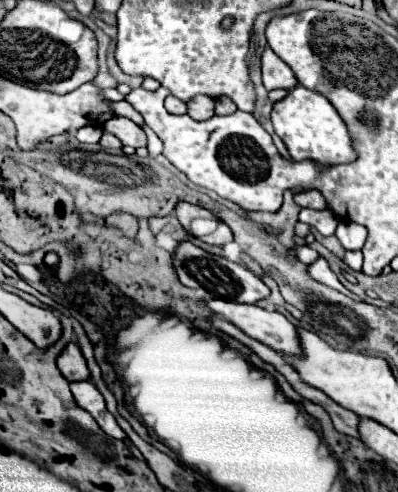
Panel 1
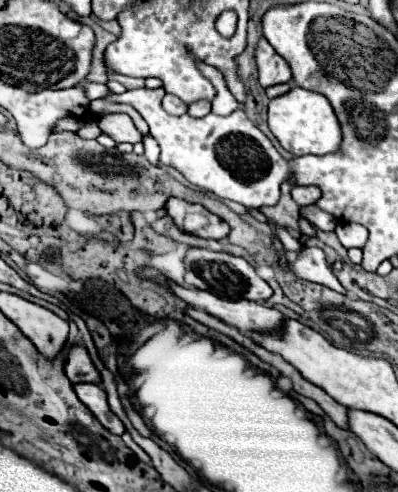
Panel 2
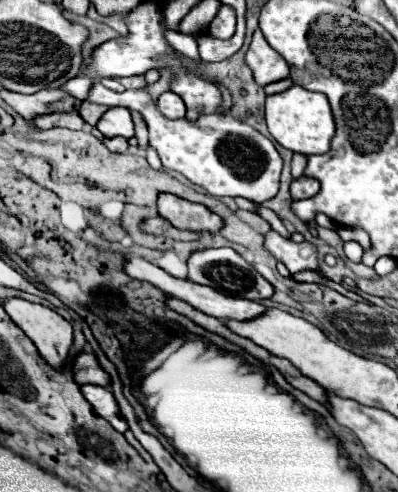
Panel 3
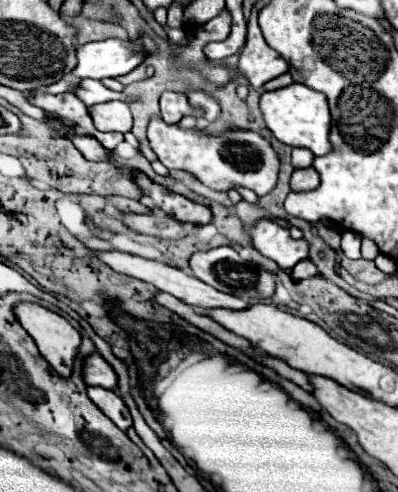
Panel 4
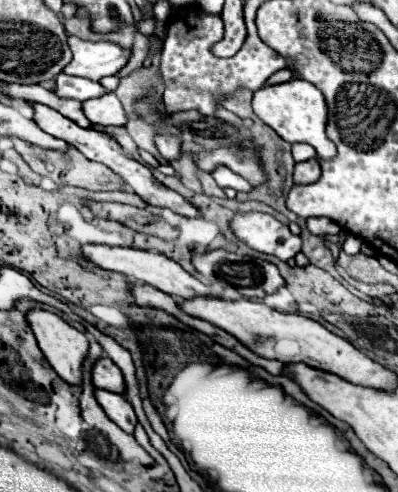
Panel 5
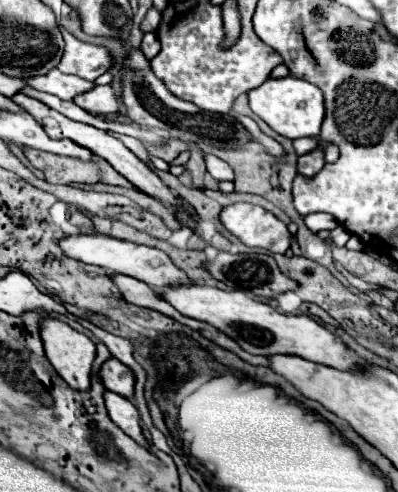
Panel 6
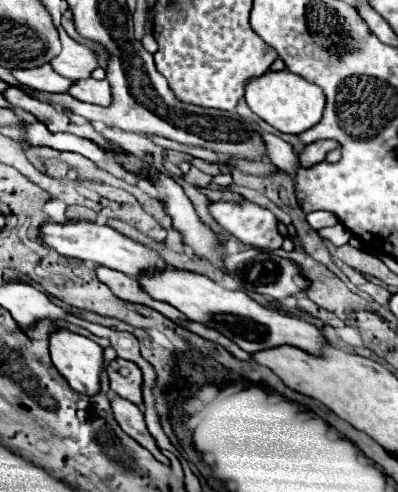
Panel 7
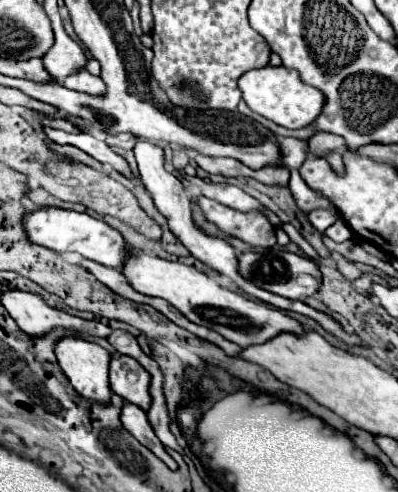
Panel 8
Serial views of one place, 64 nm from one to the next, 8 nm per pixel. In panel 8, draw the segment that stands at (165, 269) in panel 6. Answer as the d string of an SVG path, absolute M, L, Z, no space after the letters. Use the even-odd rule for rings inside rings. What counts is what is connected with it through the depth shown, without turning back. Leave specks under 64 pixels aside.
M58 206L26 212L22 216L22 228L32 244L46 246L56 252L76 252L88 260L94 260L94 262L100 262L100 264L112 266L112 268L122 268L124 254L128 250L128 244L124 242L120 232L110 228L106 222L96 220L86 212L80 214L80 212L64 210Z

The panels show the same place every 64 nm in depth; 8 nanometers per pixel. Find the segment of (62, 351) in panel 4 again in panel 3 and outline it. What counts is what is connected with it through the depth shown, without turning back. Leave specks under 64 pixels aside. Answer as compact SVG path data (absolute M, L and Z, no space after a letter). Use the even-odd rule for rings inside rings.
M10 298L4 302L4 308L8 312L8 316L24 330L24 334L36 344L38 352L42 354L42 358L52 366L52 368L64 368L68 362L68 354L70 348L74 344L74 330L72 324L68 320L64 320L58 312L54 312L52 308L46 308L42 304L32 304L28 300L22 298Z

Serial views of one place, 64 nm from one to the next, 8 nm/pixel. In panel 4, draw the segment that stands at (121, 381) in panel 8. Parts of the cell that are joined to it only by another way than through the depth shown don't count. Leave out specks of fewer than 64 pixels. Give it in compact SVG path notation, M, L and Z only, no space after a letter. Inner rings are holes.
M90 354L84 362L84 380L88 386L100 386L106 390L116 390L118 388L118 376L114 368L98 354Z

